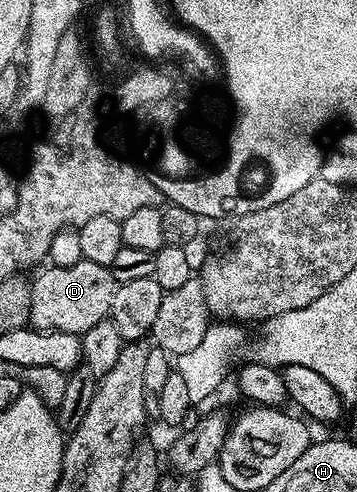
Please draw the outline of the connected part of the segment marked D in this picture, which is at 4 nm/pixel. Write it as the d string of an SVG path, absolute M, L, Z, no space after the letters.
M88 261L73 263L73 267L51 265L31 281L31 320L34 328L45 332L65 331L82 335L89 327L110 317L110 308L117 284L110 268Z

